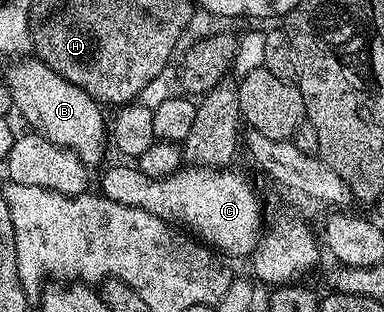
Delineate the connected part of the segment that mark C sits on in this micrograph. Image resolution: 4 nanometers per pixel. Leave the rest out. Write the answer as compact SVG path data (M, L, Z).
M120 163L124 164L106 169L100 180L99 191L110 198L110 202L141 208L173 225L183 226L193 237L199 238L225 257L248 258L255 252L262 235L260 204L256 201L251 182L242 173L231 172L233 169L228 166L219 170L184 166L171 176L156 179L144 176L131 163Z

